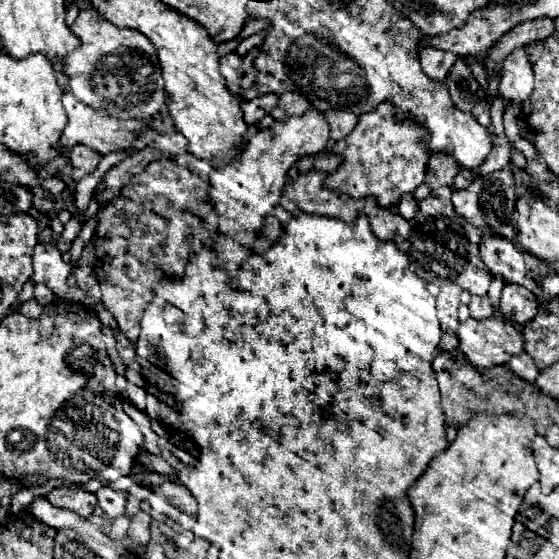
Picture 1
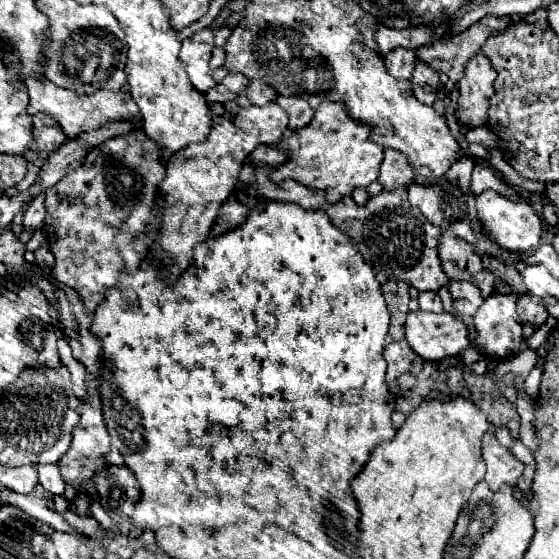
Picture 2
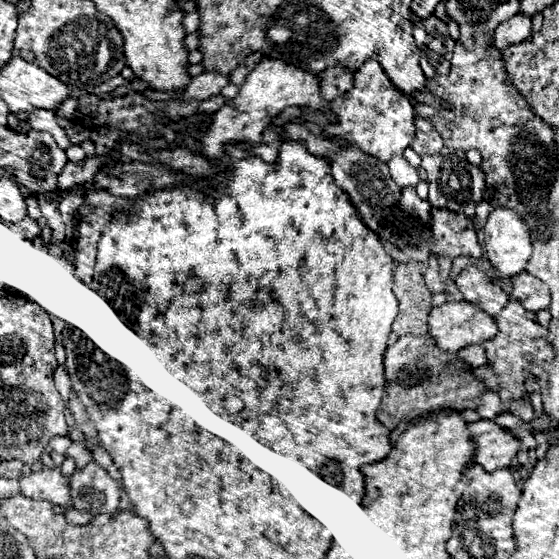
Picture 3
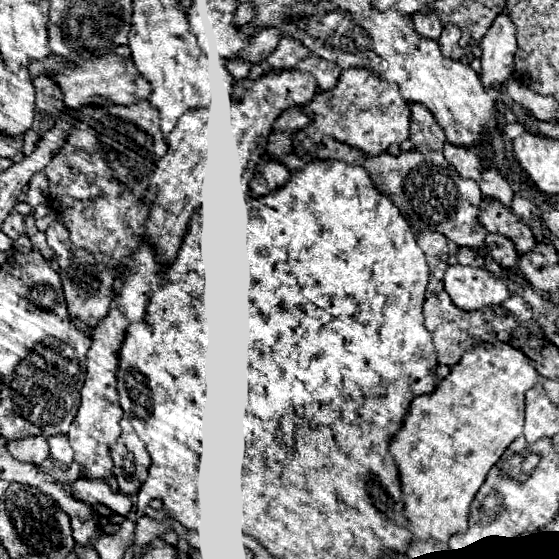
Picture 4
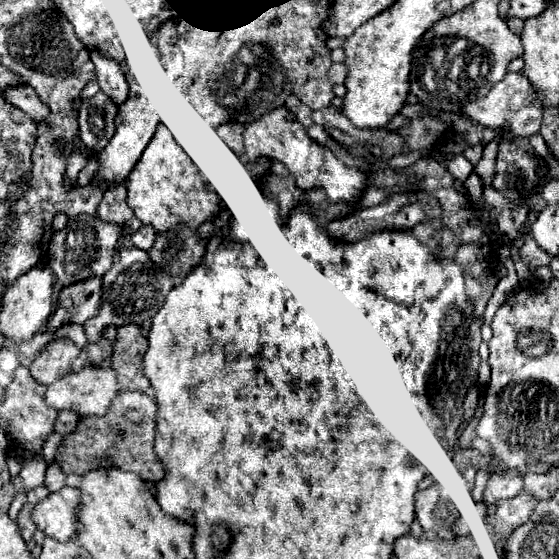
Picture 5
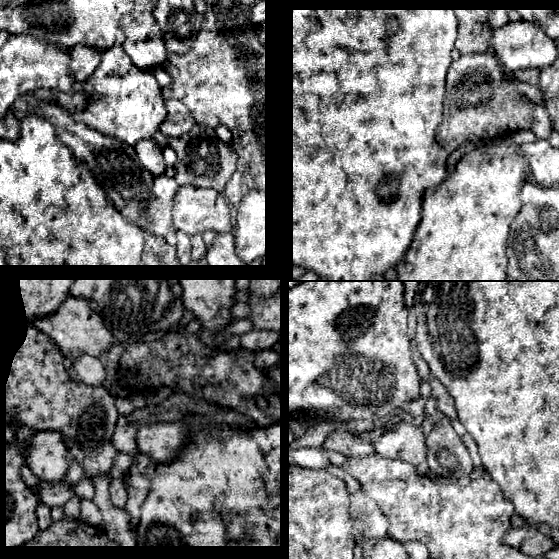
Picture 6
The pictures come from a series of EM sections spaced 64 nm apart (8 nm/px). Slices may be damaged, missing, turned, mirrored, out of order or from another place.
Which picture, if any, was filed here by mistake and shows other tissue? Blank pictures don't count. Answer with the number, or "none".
none

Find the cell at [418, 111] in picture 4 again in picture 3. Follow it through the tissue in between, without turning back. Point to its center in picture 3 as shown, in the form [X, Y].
[429, 141]

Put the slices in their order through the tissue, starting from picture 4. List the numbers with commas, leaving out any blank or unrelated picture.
4, 2, 1, 5, 3, 6

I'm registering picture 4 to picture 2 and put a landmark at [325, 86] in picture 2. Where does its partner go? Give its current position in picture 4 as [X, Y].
[356, 43]

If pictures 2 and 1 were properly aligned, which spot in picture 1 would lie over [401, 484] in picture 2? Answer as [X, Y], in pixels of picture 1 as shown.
[458, 492]

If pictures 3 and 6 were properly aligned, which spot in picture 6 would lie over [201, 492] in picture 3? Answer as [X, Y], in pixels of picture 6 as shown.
[550, 468]

